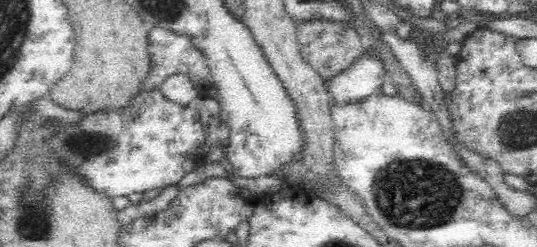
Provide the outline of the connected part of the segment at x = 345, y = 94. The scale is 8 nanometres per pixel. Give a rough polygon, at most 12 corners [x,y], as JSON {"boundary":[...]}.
{"boundary":[[367,53],[327,86],[344,105],[379,92],[381,63]]}

